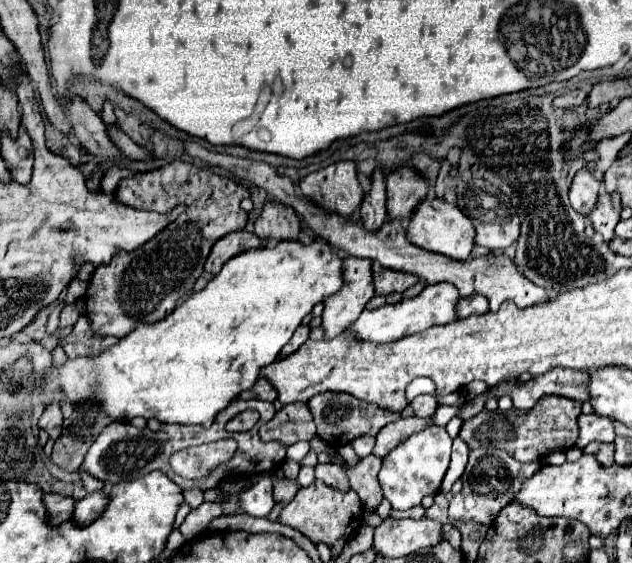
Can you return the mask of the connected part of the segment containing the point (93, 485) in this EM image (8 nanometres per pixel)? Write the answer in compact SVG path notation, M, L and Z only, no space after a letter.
M80 471L80 479L82 479L82 483L84 483L84 487L86 487L88 493L90 493L90 491L98 491L98 489L102 489L102 485L104 485L100 479L92 477L92 475L86 473L86 471Z

